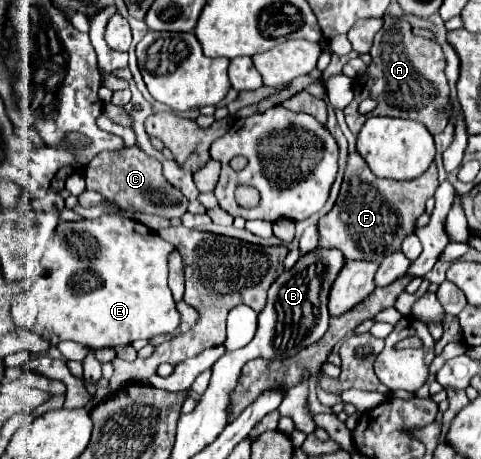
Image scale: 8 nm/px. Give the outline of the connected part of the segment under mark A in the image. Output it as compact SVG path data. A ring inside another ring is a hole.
M385 18L385 24L381 32L375 36L375 42L371 46L371 58L373 62L369 64L367 74L355 78L355 98L353 102L345 108L345 118L347 126L353 134L359 134L361 126L369 118L369 114L375 116L397 116L397 118L409 118L409 120L419 120L431 134L443 132L447 126L447 118L437 114L437 108L441 102L447 100L449 96L449 86L447 78L443 74L445 60L439 44L435 44L429 38L415 36L411 32L411 26L405 20L393 20ZM373 98L377 102L375 110L369 114L359 114L357 108L361 100Z

